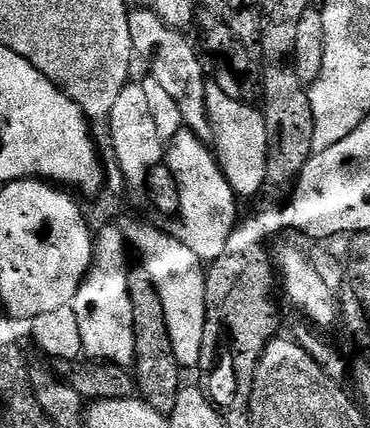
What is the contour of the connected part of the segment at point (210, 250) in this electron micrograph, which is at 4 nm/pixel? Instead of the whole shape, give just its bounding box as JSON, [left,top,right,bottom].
[164,127,239,263]

